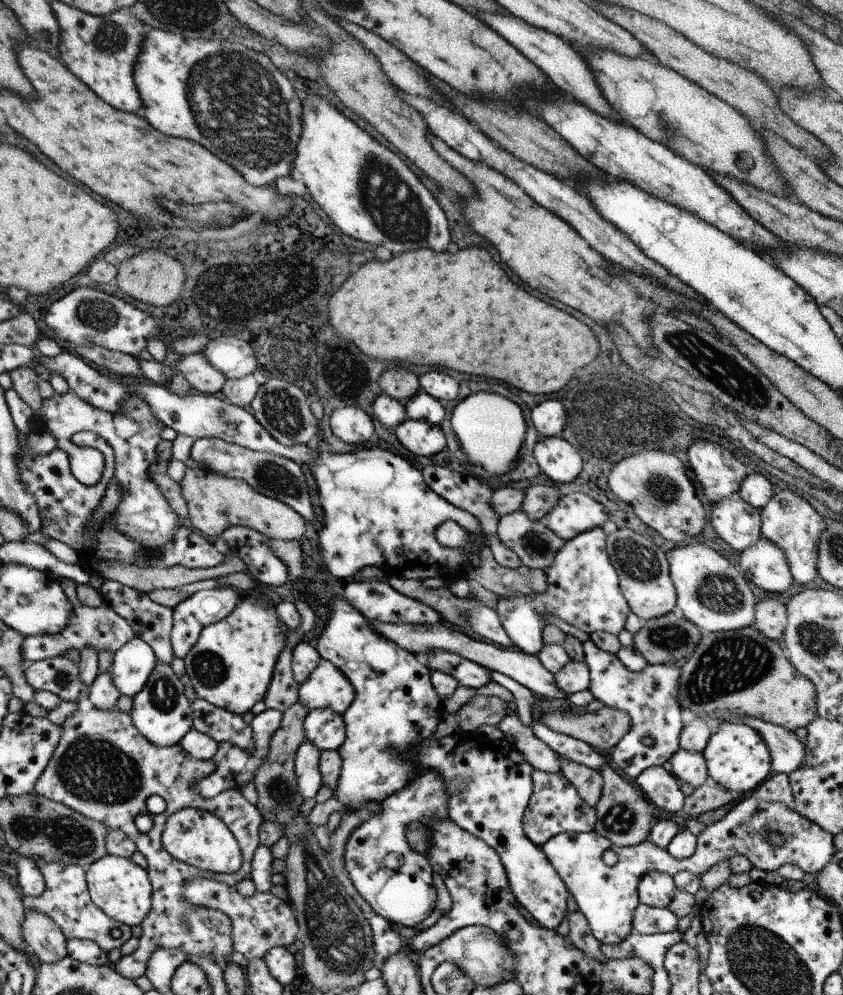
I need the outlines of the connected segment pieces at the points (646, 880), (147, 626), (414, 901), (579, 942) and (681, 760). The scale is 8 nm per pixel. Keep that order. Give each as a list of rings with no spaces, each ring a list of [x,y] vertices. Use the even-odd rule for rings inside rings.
[[[657,871],[645,875],[637,887],[639,904],[655,908],[668,907],[676,892],[673,878]]]
[[[105,580],[98,590],[103,597],[105,605],[115,614],[118,614],[145,644],[151,646],[155,652],[155,658],[164,664],[171,664],[175,655],[171,646],[171,631],[173,628],[173,610],[153,602],[148,593],[144,593],[134,588],[128,588],[118,582]]]
[[[424,770],[416,782],[380,803],[380,812],[358,826],[346,844],[345,868],[353,886],[372,911],[390,923],[418,927],[437,904],[432,866],[426,855],[419,854],[409,846],[406,830],[415,821],[430,826],[433,821],[449,819],[448,800],[443,777],[436,771]],[[391,852],[402,857],[402,866],[398,870],[384,866],[384,857]]]
[[[581,911],[568,913],[567,919],[570,924],[569,940],[571,944],[593,960],[600,963],[608,960],[603,954],[601,942],[592,935],[584,914]]]
[[[682,748],[671,757],[667,768],[680,784],[691,784],[694,787],[703,786],[709,776],[704,756]]]

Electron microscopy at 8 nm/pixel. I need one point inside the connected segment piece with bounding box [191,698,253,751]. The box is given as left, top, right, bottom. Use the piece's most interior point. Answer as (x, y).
(221, 725)

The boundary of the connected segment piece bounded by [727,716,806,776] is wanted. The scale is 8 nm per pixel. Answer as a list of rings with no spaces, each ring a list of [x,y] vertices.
[[[734,716],[727,720],[740,721],[759,733],[770,752],[773,774],[786,773],[789,776],[803,768],[805,745],[798,740],[794,731],[749,717]]]

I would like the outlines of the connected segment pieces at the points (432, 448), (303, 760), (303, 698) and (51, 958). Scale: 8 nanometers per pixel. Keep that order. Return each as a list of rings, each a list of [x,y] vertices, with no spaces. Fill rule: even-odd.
[[[407,419],[396,428],[396,436],[402,446],[417,456],[434,456],[446,448],[446,438],[438,425],[430,425],[427,421]]]
[[[306,740],[298,748],[294,771],[297,788],[304,801],[314,799],[320,786],[323,786],[320,772],[321,754],[322,752]]]
[[[322,660],[312,676],[299,686],[297,702],[304,704],[308,711],[315,709],[331,709],[336,715],[344,715],[347,709],[355,703],[356,696],[354,686],[342,670],[332,665],[330,661]]]
[[[26,911],[21,927],[24,941],[40,964],[55,964],[67,958],[67,938],[52,918],[37,911]]]

